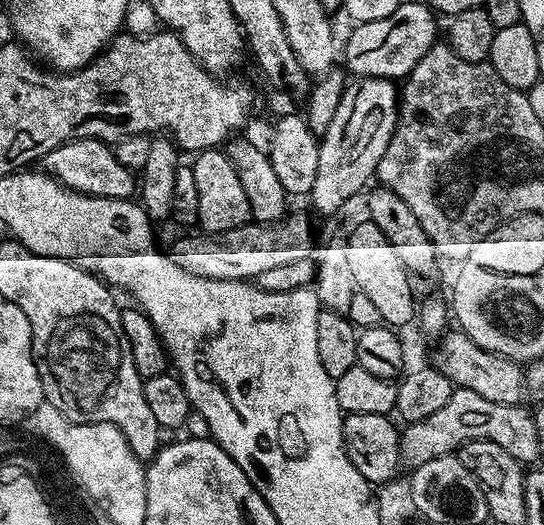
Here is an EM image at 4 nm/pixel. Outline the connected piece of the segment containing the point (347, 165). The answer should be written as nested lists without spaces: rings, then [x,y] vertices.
[[[362,78],[351,81],[344,89],[342,100],[330,120],[330,126],[319,141],[318,171],[314,178],[314,188],[309,196],[313,206],[324,216],[338,211],[344,203],[369,185],[376,168],[390,140],[393,138],[399,114],[399,95],[397,85],[387,78]]]

